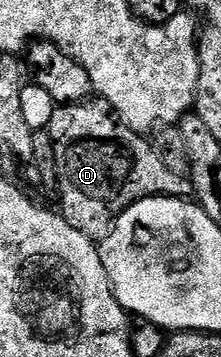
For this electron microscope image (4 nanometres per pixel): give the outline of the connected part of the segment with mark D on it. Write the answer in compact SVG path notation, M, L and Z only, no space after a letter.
M103 99L61 104L54 109L46 130L53 140L55 184L60 185L59 212L82 235L107 237L116 218L135 201L147 197L192 197L191 180L168 170L155 144L123 125Z

